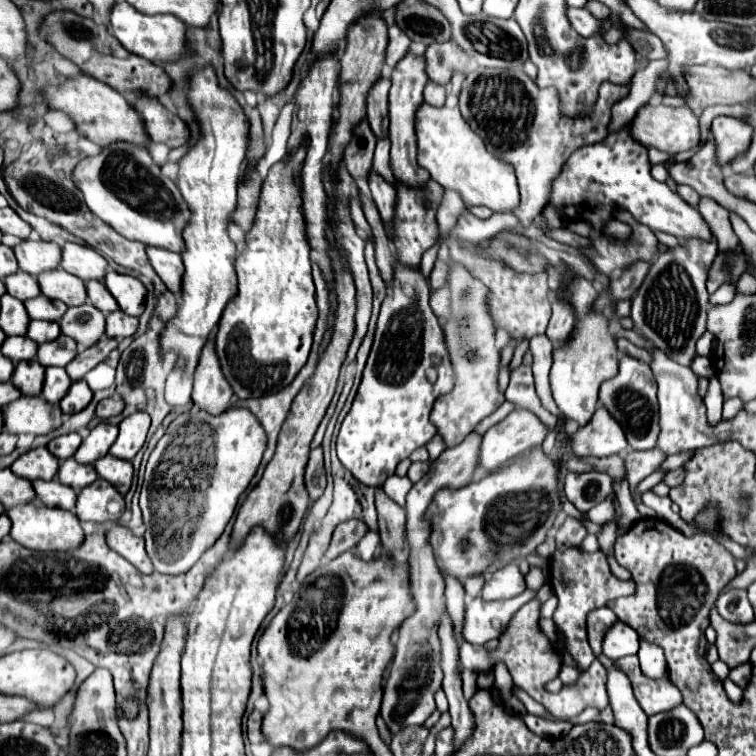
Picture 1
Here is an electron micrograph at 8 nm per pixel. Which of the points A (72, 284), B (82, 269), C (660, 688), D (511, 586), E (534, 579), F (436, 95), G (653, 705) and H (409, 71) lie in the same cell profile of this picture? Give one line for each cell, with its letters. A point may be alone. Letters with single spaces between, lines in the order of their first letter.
A
B
C G
D
E
F
H

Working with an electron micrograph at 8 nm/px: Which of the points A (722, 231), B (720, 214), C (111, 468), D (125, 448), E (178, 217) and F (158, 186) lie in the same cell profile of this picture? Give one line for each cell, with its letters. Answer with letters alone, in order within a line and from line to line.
A B
C
D
E F

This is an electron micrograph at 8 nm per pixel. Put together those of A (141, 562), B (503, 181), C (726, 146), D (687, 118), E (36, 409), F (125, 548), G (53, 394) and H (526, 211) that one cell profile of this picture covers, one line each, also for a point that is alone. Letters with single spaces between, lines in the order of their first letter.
A F
B
C
D
E
G
H

